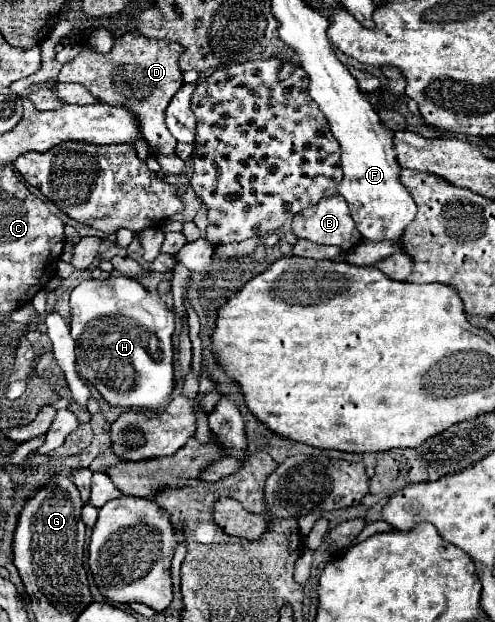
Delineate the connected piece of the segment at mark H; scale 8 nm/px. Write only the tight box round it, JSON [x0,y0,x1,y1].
[71,277,175,409]

